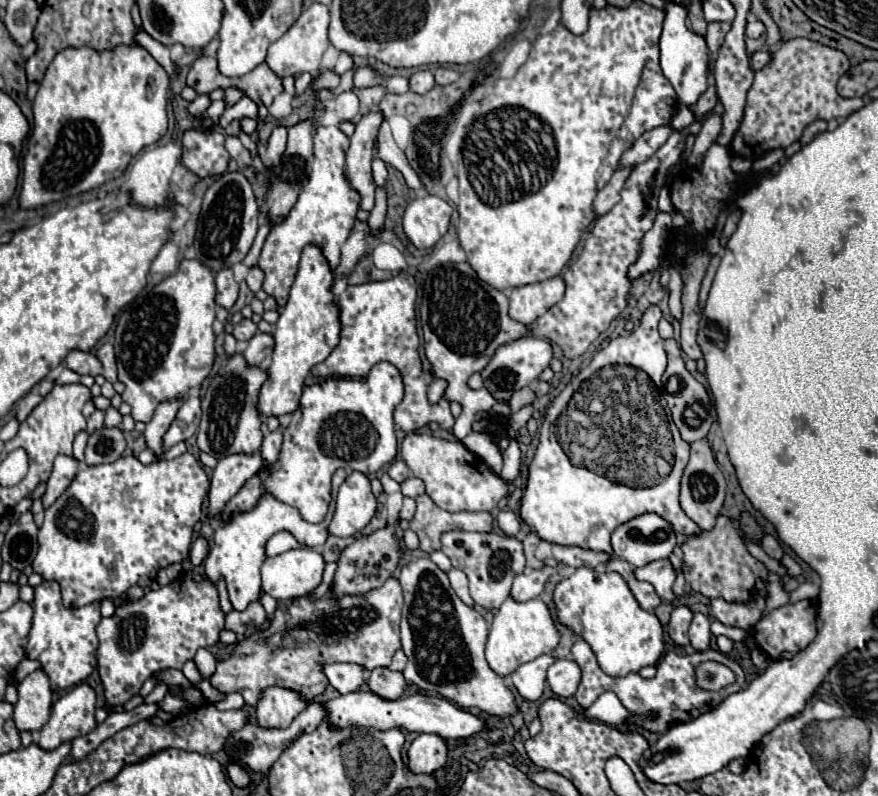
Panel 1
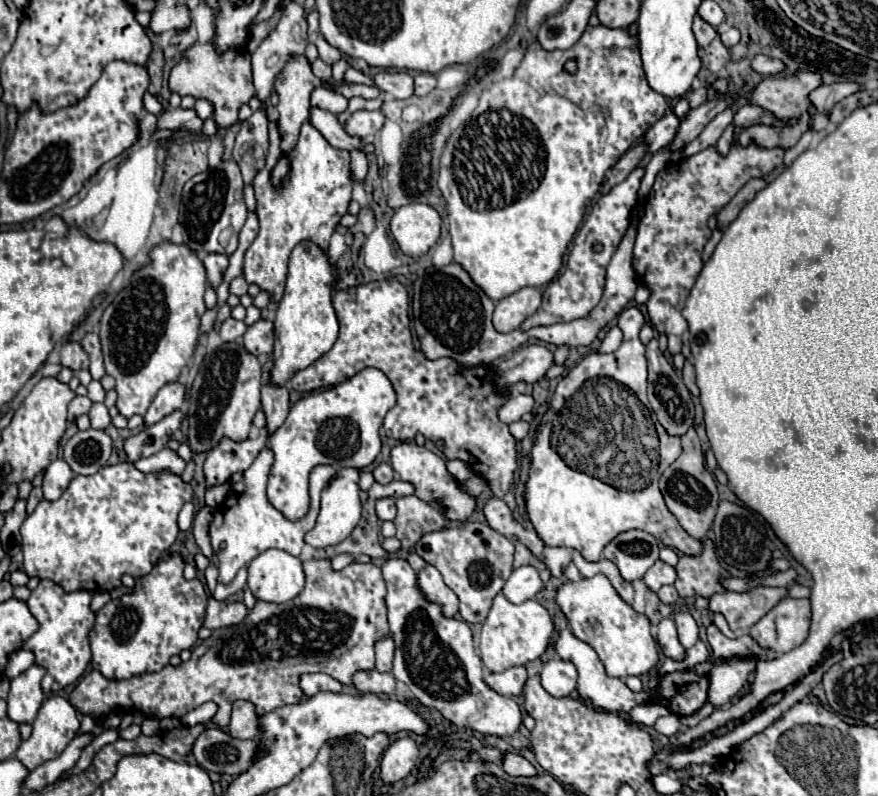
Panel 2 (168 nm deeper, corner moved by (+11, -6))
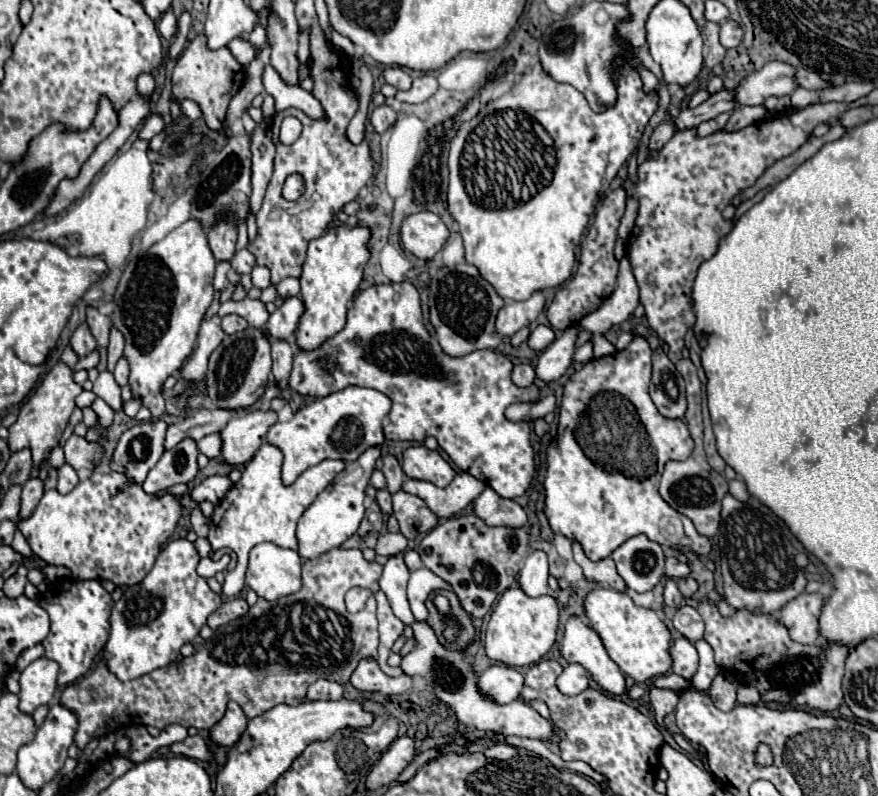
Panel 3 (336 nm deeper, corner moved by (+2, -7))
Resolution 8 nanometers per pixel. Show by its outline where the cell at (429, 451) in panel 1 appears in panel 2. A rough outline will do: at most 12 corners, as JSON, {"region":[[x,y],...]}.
{"region":[[397,443],[391,465],[449,521],[467,521],[475,499],[449,475],[445,459]]}

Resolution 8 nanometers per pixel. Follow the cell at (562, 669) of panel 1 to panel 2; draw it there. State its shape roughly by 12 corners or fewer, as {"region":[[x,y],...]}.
{"region":[[563,659],[547,661],[541,685],[553,697],[577,687],[577,669]]}

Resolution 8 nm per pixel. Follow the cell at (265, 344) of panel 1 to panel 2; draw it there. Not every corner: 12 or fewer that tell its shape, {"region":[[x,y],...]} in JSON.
{"region":[[269,319],[255,321],[243,335],[253,355],[273,351],[275,331]]}

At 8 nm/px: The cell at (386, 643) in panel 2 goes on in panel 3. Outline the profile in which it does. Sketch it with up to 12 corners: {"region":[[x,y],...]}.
{"region":[[382,592],[378,600],[378,666],[388,676],[400,670],[388,666],[394,642],[404,624],[390,612]]}

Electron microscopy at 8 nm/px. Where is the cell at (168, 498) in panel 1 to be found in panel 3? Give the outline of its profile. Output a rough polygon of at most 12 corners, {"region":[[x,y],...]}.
{"region":[[94,472],[16,526],[74,580],[144,580],[176,494]]}

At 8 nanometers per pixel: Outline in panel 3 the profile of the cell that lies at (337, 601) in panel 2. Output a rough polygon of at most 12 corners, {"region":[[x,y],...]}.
{"region":[[360,550],[302,560],[302,590],[258,598],[196,652],[64,688],[76,746],[126,726],[210,730],[264,672],[346,684],[378,656]]}

